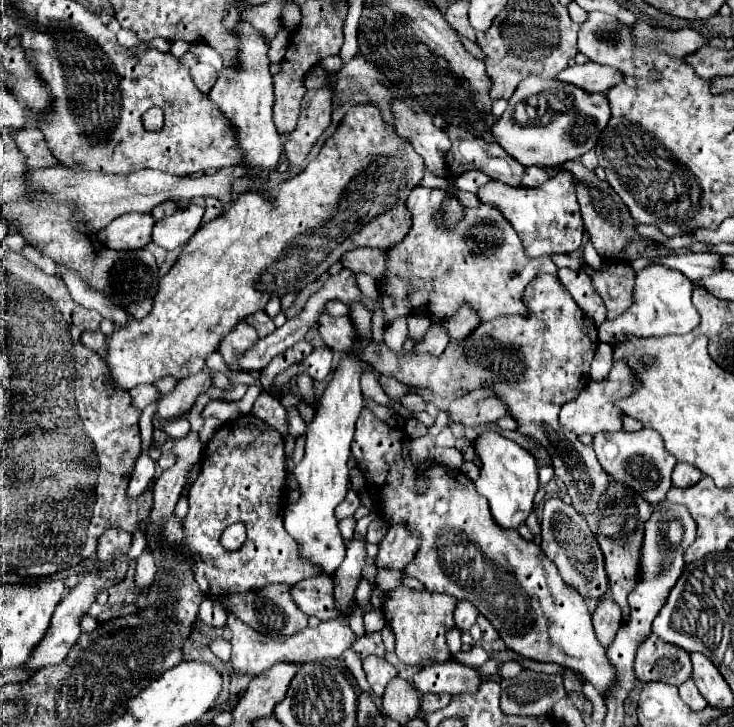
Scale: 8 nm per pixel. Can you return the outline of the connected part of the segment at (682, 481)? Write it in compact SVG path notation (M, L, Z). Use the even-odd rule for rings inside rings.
M678 463L674 467L674 473L672 473L672 485L674 487L692 487L696 485L698 481L702 479L702 473L700 469L696 469L694 465L684 465L684 463Z

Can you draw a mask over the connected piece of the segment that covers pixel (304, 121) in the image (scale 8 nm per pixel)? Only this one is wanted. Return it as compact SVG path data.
M330 87L318 91L306 91L306 97L302 101L300 121L296 129L290 135L286 135L286 143L284 143L284 153L290 167L304 163L312 145L330 125L330 115L332 115Z

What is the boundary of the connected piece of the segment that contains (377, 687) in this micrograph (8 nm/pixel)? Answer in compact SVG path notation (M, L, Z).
M374 655L364 657L364 659L362 659L362 663L364 663L366 679L368 679L368 683L370 683L372 691L374 691L374 695L382 697L382 693L384 693L384 689L386 689L388 681L390 681L392 677L396 677L396 675L398 675L396 667L394 667L394 665L390 665L384 657L374 657Z

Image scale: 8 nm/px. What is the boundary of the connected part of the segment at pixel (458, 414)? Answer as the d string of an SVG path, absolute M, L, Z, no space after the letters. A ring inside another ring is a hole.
M476 389L464 397L456 397L448 407L448 421L456 425L476 427L498 421L508 415L504 403L500 403L490 389Z

